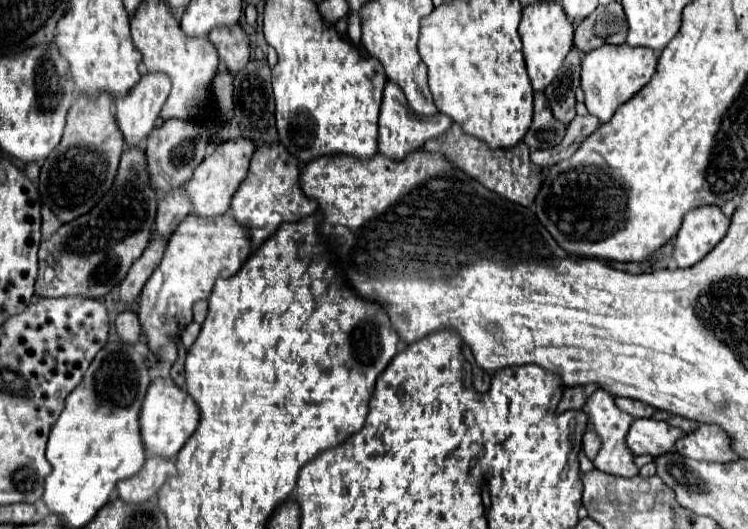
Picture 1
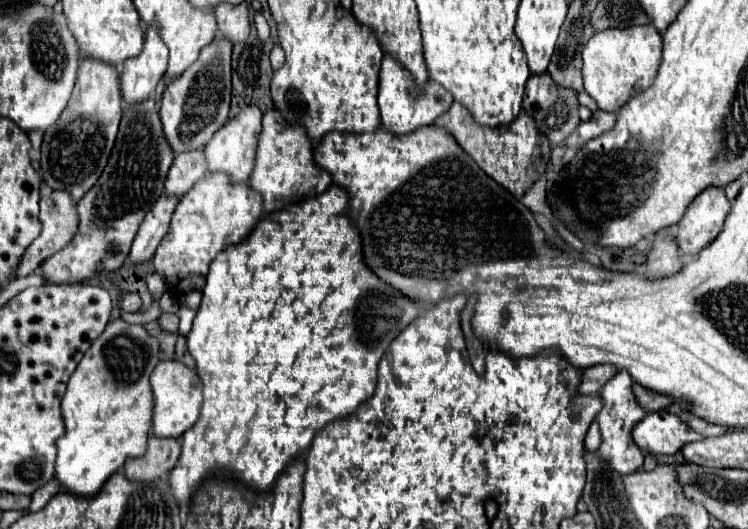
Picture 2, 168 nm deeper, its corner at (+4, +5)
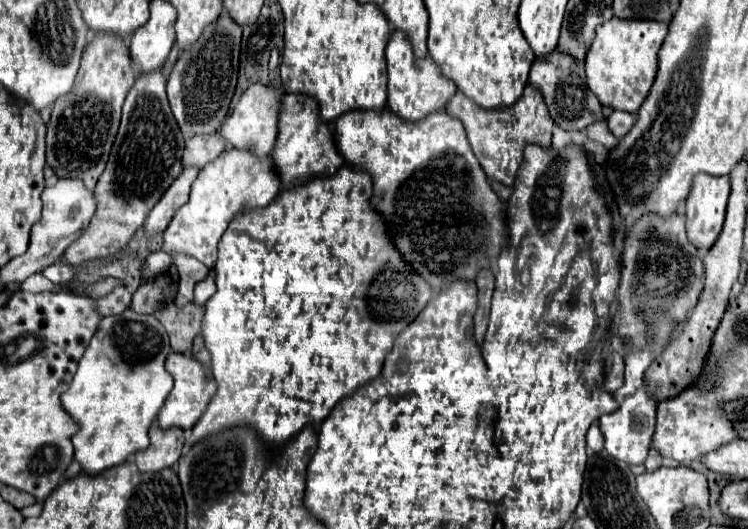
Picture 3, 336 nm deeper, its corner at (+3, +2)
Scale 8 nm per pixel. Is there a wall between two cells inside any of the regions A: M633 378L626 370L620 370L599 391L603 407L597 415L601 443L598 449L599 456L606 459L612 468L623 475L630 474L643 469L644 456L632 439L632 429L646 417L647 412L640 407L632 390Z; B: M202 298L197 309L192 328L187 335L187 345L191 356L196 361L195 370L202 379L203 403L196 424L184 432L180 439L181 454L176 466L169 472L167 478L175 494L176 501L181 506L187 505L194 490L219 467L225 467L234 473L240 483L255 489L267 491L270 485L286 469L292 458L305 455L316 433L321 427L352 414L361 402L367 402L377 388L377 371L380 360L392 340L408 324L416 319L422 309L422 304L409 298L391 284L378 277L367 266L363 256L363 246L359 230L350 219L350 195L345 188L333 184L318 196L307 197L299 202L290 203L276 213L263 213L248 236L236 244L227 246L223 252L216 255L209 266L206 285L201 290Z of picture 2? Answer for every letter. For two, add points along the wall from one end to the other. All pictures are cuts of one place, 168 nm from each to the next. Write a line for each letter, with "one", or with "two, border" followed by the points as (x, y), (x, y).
A: one
B: one

